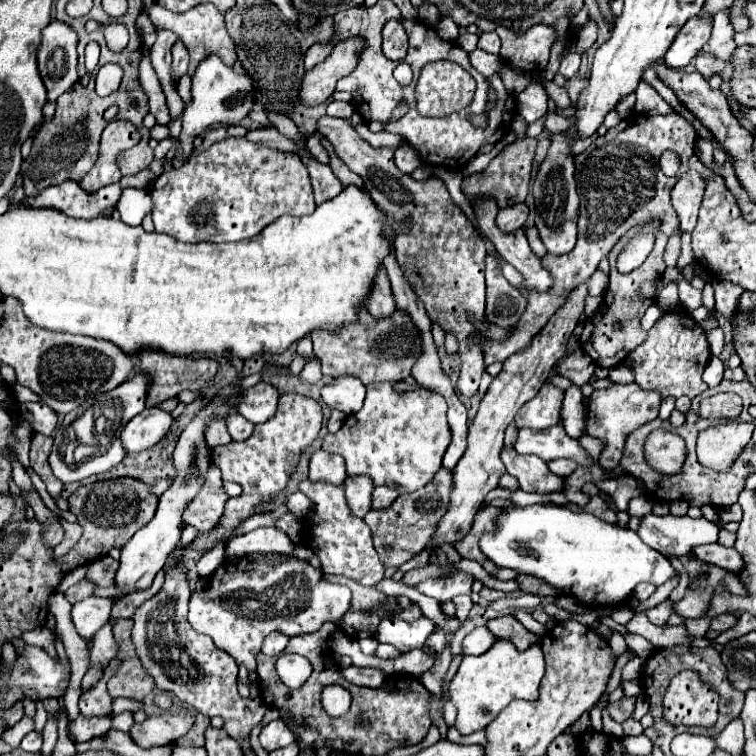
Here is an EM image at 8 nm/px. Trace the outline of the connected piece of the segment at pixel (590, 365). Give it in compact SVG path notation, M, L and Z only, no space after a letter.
M578 349L574 355L566 355L566 361L558 361L558 363L560 363L558 373L580 387L590 383L590 377L596 369L596 363L590 361L590 357L582 353L582 349Z

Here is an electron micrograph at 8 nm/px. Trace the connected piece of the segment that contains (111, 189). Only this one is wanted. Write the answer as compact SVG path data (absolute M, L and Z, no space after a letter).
M64 181L62 185L42 189L36 197L24 197L20 205L26 207L52 207L76 219L94 219L104 213L104 209L118 203L122 195L120 183L102 187L98 193L86 193L76 181Z

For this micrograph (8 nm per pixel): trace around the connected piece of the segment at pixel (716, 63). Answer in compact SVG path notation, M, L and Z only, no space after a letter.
M702 53L697 56L696 70L700 72L706 79L714 74L721 74L725 68L725 62L715 58L708 53Z

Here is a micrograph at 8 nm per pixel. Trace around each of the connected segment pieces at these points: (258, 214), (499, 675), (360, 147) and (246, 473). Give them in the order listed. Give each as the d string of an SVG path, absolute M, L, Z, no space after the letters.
M226 137L224 141L214 143L202 153L192 153L190 159L180 169L164 171L152 185L152 199L154 199L152 219L156 233L166 233L182 243L242 241L254 237L284 213L308 215L316 209L308 169L300 161L300 157L296 153L284 153L246 141L246 137Z
M498 639L492 645L492 649L488 649L478 657L464 655L458 673L450 683L452 703L458 709L458 717L454 723L456 729L462 735L470 735L492 723L510 701L514 699L534 701L538 697L542 675L544 675L544 657L540 645L532 645L528 651L518 651L510 641Z
M324 115L316 121L316 131L334 145L336 155L348 165L348 169L364 179L364 189L390 219L390 225L396 233L396 257L406 273L406 279L426 305L428 317L438 321L444 331L452 331L460 343L458 355L462 369L458 389L462 395L472 397L478 391L480 375L486 369L480 345L474 345L472 349L466 347L466 337L470 337L470 333L478 333L468 319L478 317L484 321L486 247L482 235L464 215L464 211L452 201L440 177L432 175L426 181L414 181L394 165L392 147L374 149L344 119Z
M284 393L278 399L278 411L274 413L274 417L268 419L266 423L256 425L254 433L246 441L242 443L230 441L228 445L214 447L212 463L222 471L222 479L242 485L244 491L240 497L234 497L226 503L226 511L220 525L208 533L200 533L198 539L192 543L192 547L202 553L210 551L222 537L232 533L232 529L236 529L244 519L248 519L258 503L270 501L274 495L278 495L286 487L288 477L296 471L302 449L306 449L318 437L320 427L322 427L322 407L318 401L302 397L298 393Z

